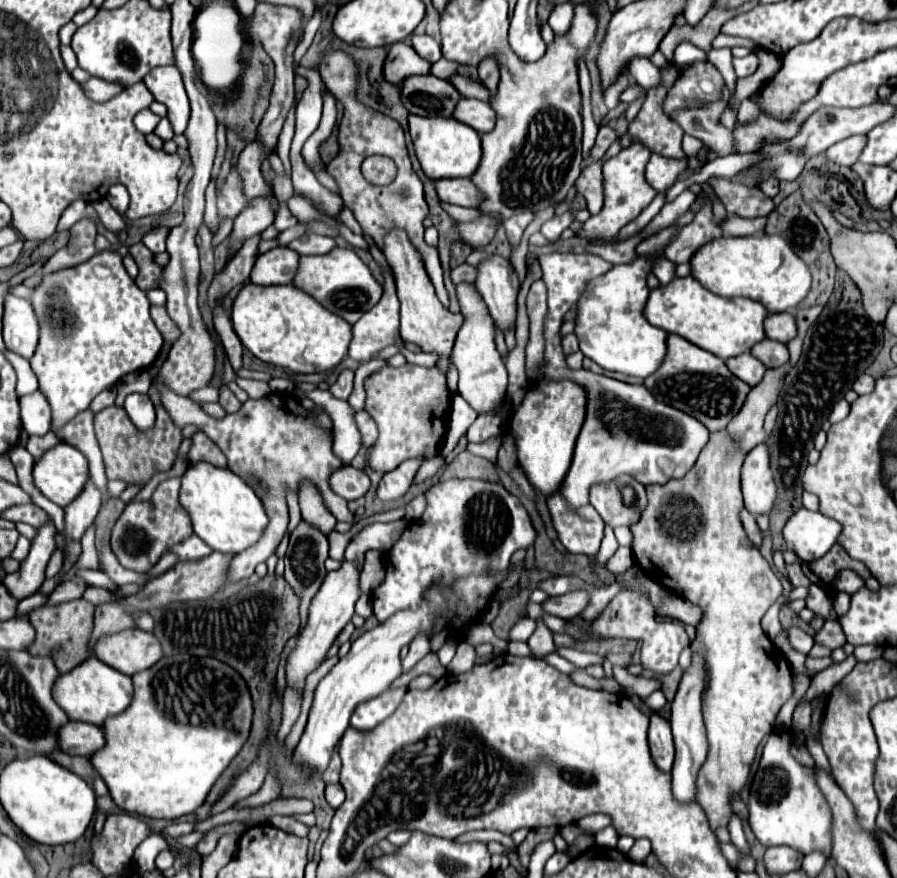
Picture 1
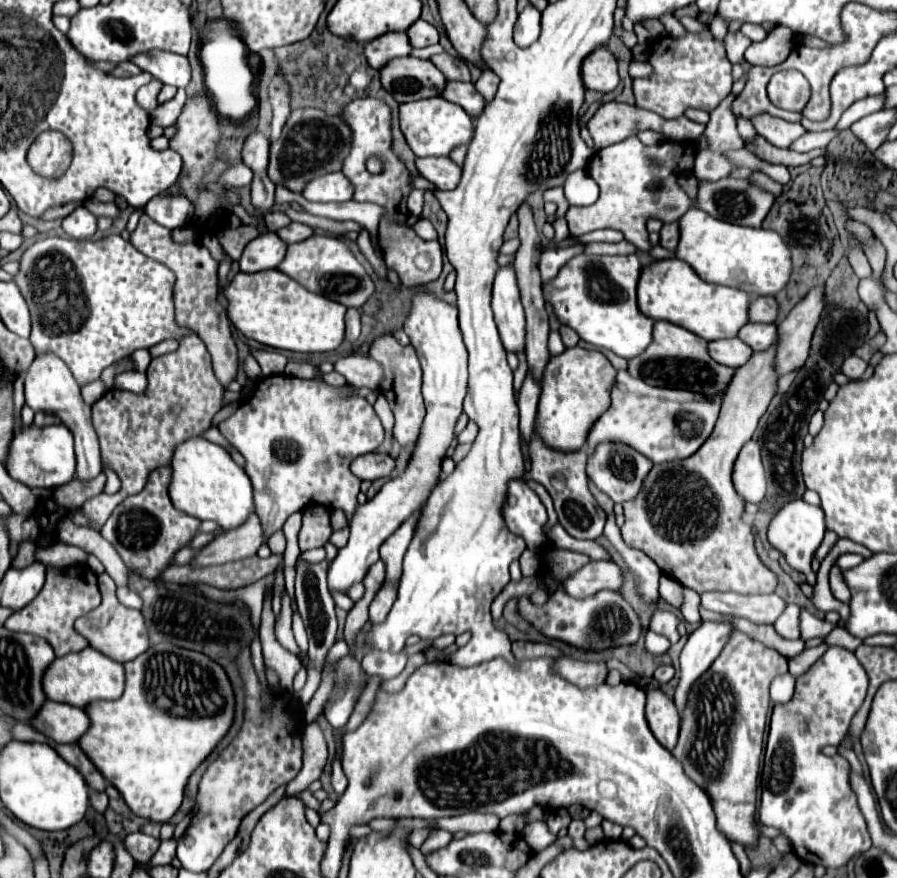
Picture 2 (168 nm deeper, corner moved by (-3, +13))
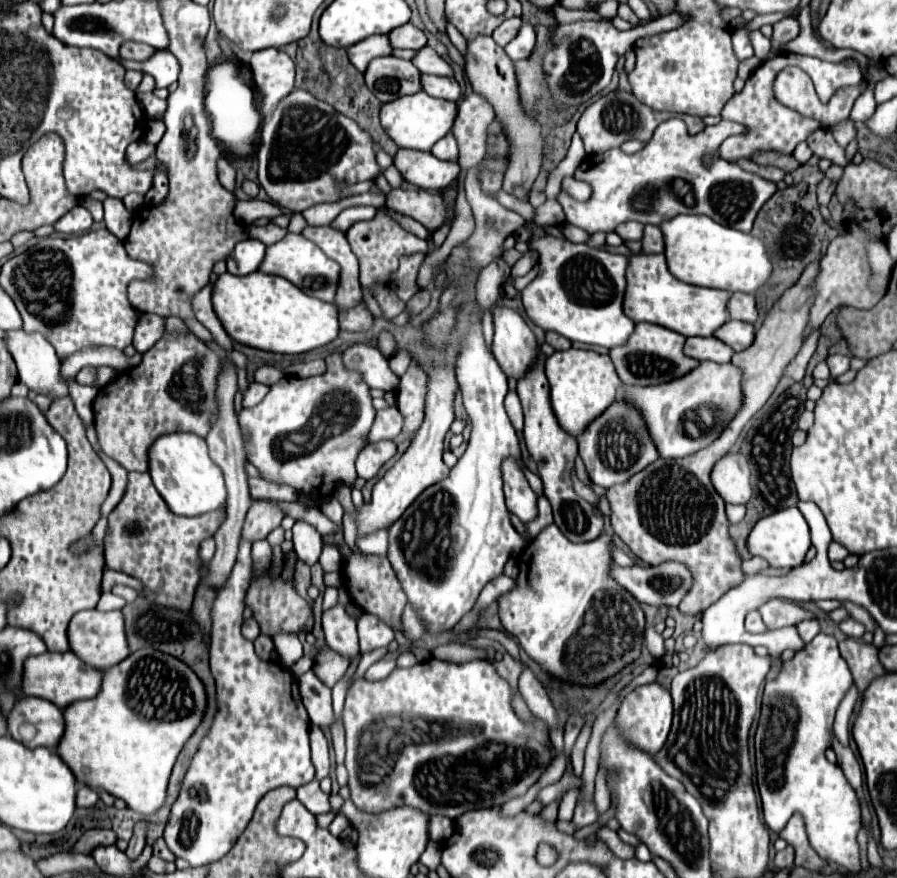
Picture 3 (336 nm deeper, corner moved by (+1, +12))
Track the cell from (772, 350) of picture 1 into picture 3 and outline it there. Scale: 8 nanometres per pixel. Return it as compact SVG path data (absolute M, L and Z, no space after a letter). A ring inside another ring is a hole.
M730 320L726 322L726 326L722 326L722 330L718 330L718 338L722 338L722 342L732 346L736 352L742 352L748 346L752 346L754 336L756 336L754 326L738 320Z

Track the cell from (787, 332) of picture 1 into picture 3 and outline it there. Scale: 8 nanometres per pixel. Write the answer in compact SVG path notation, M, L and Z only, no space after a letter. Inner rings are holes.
M736 292L730 298L730 318L732 320L742 320L742 322L756 322L758 320L758 310L756 310L756 300L752 294L742 294Z

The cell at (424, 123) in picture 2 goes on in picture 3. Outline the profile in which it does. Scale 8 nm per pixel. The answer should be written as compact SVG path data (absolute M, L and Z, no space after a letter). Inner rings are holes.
M418 92L410 98L398 98L398 102L384 104L380 110L380 122L386 134L400 148L410 148L420 152L430 152L432 146L452 130L454 120L456 120L456 104L448 100L436 100L426 92Z

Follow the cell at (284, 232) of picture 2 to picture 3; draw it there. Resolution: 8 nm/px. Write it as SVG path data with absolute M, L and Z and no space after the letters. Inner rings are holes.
M266 224L266 226L254 226L250 236L256 240L262 240L266 246L272 246L276 242L280 242L284 236L288 234L286 228L280 228L276 224Z

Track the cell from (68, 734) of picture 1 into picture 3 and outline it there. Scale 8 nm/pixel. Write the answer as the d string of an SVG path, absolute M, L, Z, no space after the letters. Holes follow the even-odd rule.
M22 698L10 712L10 734L28 748L56 748L64 734L64 714L44 698Z

